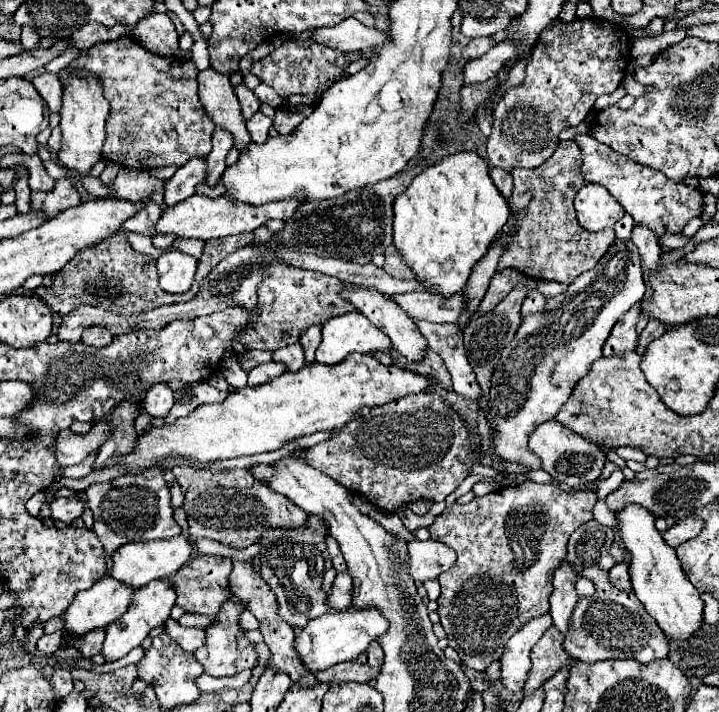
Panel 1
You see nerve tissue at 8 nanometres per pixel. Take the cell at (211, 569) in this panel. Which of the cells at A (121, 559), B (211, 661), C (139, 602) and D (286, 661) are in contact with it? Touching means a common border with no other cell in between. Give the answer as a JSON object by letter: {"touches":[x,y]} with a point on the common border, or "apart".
{"A":{"touches":[183,565]},"B":{"touches":[222,604]},"C":{"touches":[175,590]},"D":{"touches":[228,578]}}

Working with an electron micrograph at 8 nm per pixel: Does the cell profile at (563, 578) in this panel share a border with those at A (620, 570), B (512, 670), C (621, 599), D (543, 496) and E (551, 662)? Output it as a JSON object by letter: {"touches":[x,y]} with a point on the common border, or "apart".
{"A":"apart","B":{"touches":[551,618]},"C":{"touches":[570,616]},"D":{"touches":[551,583]},"E":{"touches":[558,629]}}

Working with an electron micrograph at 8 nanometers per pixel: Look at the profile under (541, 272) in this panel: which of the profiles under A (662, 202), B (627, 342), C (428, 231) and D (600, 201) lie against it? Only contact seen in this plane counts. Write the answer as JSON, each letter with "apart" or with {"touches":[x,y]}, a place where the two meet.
{"A":{"touches":[581,159]},"B":"apart","C":{"touches":[509,206]},"D":{"touches":[578,220]}}

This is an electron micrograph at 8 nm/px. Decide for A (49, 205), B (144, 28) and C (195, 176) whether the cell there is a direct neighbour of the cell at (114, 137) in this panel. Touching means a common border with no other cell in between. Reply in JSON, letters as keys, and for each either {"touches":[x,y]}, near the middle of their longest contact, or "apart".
{"A":"apart","B":{"touches":[152,51]},"C":{"touches":[191,159]}}

